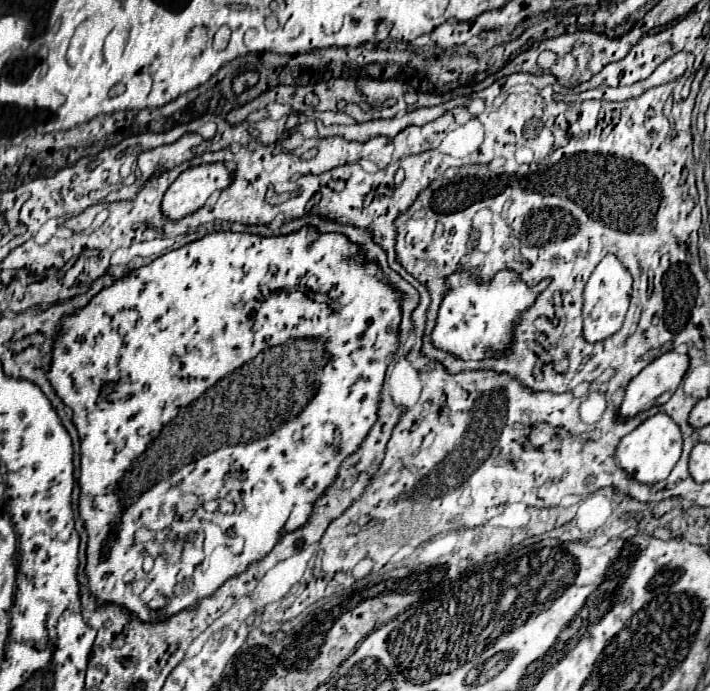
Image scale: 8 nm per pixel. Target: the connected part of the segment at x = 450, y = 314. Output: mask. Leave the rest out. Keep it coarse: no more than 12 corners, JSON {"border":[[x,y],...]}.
{"border":[[515,270],[445,276],[431,344],[461,360],[509,354],[549,285]]}

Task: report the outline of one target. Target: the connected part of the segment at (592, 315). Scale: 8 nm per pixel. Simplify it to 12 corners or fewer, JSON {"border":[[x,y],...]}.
{"border":[[607,254],[585,284],[585,336],[615,334],[631,274]]}

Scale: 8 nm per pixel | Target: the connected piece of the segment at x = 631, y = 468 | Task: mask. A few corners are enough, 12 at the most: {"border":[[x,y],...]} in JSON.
{"border":[[661,412],[623,436],[621,470],[643,486],[681,456],[679,426]]}

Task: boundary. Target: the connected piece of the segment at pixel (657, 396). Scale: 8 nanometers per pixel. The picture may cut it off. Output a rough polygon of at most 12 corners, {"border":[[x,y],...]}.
{"border":[[675,350],[653,360],[625,388],[617,418],[665,404],[689,358]]}

